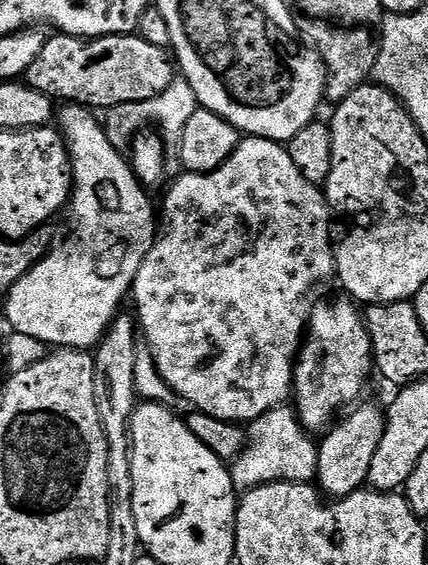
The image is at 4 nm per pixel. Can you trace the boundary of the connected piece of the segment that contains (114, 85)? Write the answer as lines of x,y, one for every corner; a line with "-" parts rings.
120,33
88,39
50,36
43,51
39,51
39,59
25,72
23,81
58,102
108,111
123,103
155,99
155,95
167,91
174,79
175,61
169,49
155,47
155,43
147,43
140,35

